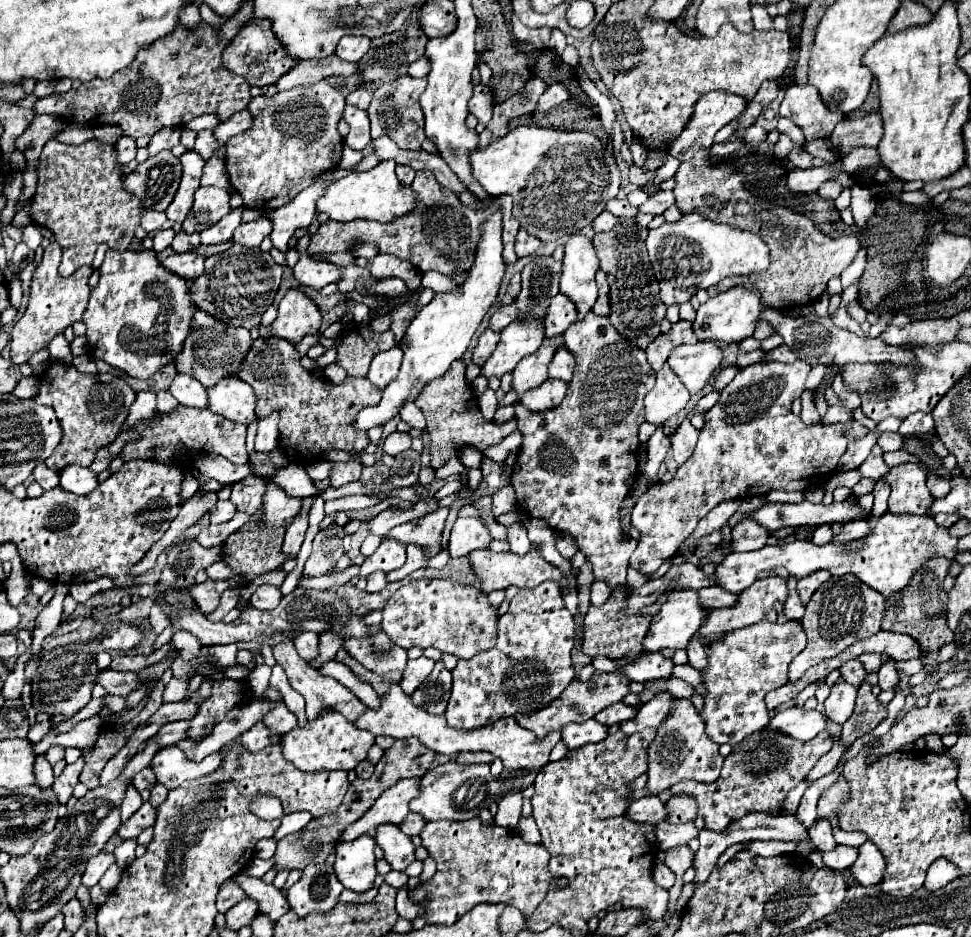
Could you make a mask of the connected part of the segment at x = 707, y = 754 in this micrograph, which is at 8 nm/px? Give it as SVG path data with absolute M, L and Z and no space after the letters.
M685 698L675 700L671 714L667 716L665 724L657 730L657 738L649 746L647 790L651 790L651 794L659 794L687 778L693 778L697 782L713 782L719 778L721 764L723 756L719 754L719 744L715 744L705 734L705 724L697 714L693 702Z

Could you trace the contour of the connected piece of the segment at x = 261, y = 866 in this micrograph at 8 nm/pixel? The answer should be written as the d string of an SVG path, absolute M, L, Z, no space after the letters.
M255 858L255 860L253 860L249 866L247 866L245 874L261 878L261 876L263 876L265 872L269 872L273 866L275 866L275 860L273 860L273 858L269 858L269 860L261 860L261 858Z

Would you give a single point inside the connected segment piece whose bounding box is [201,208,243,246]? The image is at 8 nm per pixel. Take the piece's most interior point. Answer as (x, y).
(222, 231)

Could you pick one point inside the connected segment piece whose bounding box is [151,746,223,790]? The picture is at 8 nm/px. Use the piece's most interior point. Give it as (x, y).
(172, 768)

